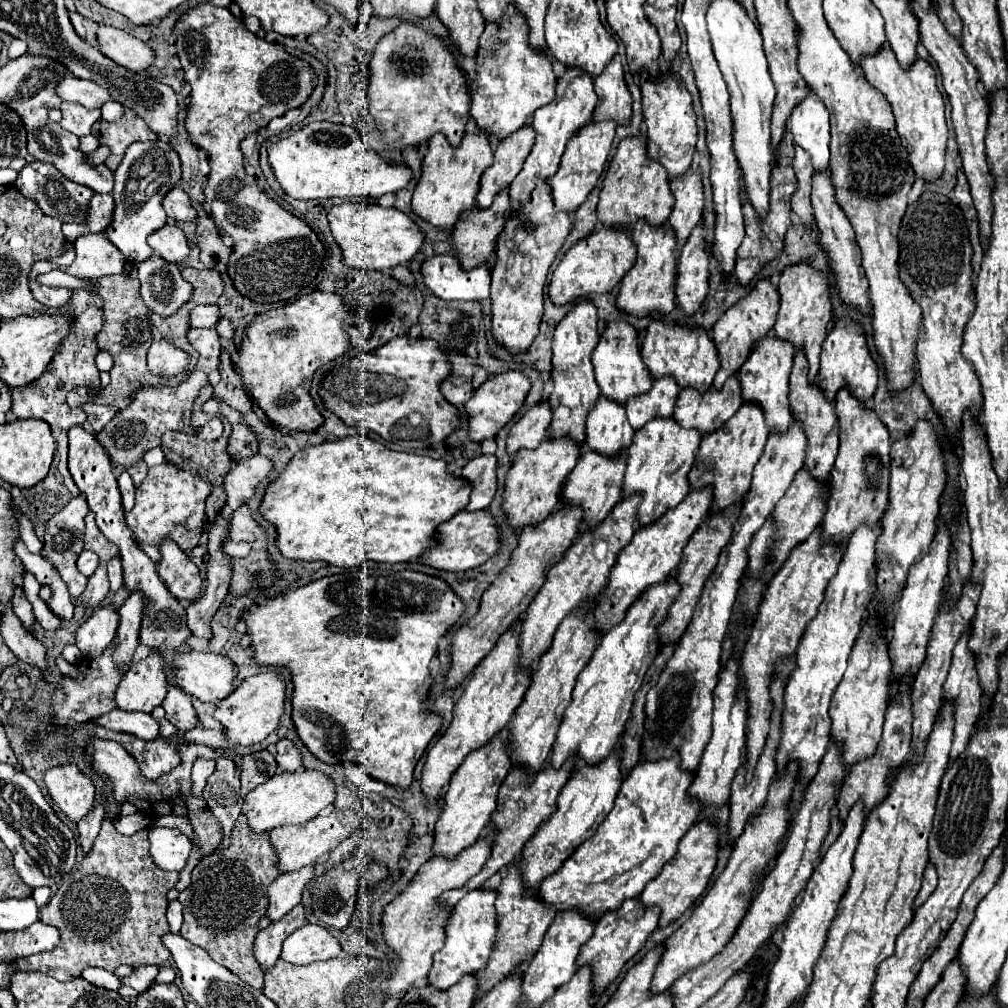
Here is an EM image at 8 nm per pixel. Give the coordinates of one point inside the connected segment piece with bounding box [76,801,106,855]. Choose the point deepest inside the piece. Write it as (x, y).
(88, 828)

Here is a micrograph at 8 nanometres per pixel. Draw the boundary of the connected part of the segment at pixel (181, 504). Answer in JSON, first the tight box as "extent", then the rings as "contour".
{"extent":[126,463,212,553],"contour":[[[170,463],[152,467],[136,491],[136,505],[126,515],[126,523],[140,541],[148,541],[158,547],[162,539],[170,537],[184,553],[188,553],[198,545],[198,539],[204,533],[204,501],[210,489],[212,487],[208,481],[200,479],[194,473],[180,471]]]}

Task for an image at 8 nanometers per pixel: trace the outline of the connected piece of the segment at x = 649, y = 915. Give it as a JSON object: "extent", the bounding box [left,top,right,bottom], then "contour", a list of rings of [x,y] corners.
{"extent":[576,897,660,993],"contour":[[[636,897],[632,901],[624,901],[624,905],[616,909],[616,913],[604,913],[604,917],[600,917],[600,921],[594,927],[592,937],[580,949],[580,957],[576,959],[578,967],[588,965],[592,969],[592,991],[594,993],[606,991],[608,985],[618,977],[620,969],[644,947],[648,935],[656,929],[658,915],[660,915],[658,907],[644,907],[640,897]]]}

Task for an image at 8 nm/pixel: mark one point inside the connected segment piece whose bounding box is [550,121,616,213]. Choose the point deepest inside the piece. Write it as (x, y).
(587, 153)

